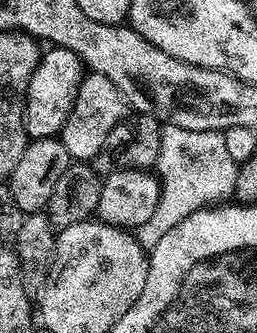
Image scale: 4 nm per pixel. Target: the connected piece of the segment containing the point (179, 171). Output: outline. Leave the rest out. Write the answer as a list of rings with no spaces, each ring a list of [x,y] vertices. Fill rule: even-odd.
[[[169,123],[161,130],[161,153],[154,170],[161,182],[161,197],[153,217],[149,217],[145,225],[137,228],[137,238],[147,249],[155,247],[157,241],[161,241],[161,237],[165,237],[169,229],[181,225],[185,217],[222,200],[219,199],[222,195],[234,196],[239,164],[225,150],[225,137],[222,133],[181,129]]]

